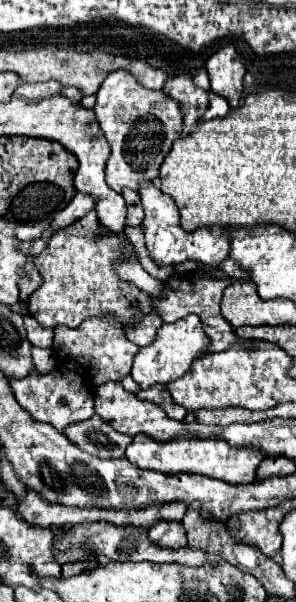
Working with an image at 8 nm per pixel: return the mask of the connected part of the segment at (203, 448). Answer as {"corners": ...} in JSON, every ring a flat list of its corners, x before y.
{"corners":[[138,434,132,444,126,448,126,458,138,466,138,468,146,468,146,470,158,470,162,474,198,474,198,476,206,476,206,478,216,478,228,484,250,484,252,478,256,478,256,466,262,460,260,454,252,454,252,450,232,450,232,446,224,446,224,442,220,442,220,438,208,438,208,442,196,442,196,438,176,438,176,442,156,442,144,434]]}

